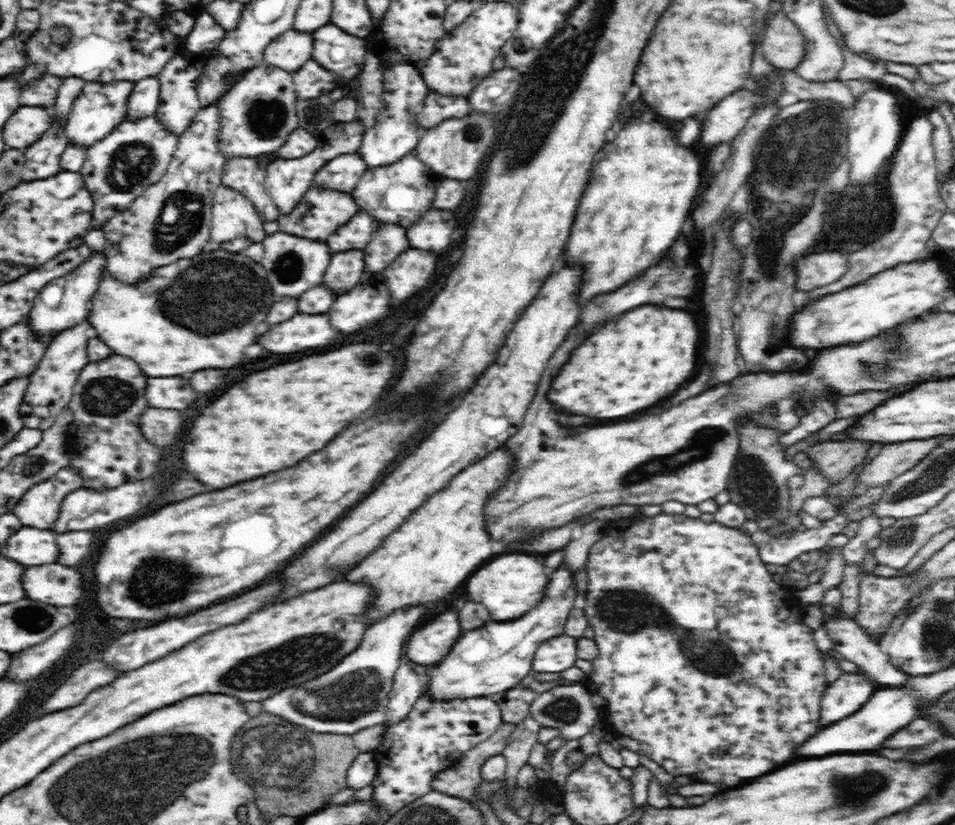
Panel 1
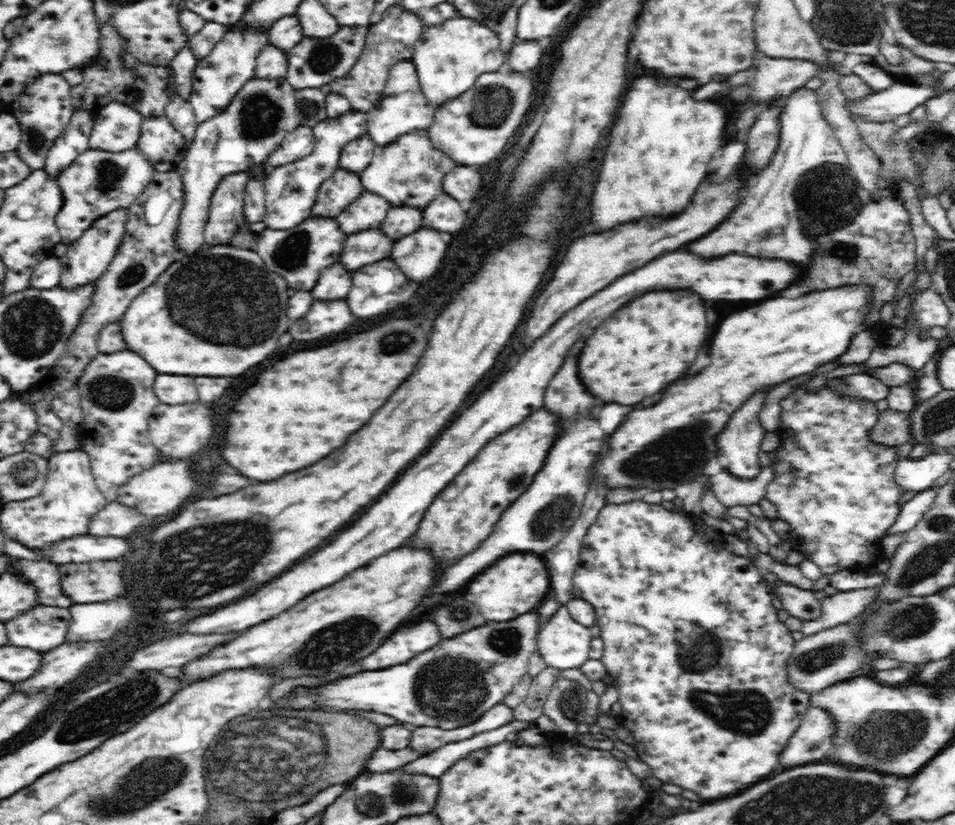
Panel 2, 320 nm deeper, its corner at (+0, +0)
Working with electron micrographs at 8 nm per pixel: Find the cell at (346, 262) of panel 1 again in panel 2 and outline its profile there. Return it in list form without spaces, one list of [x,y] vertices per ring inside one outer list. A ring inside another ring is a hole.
[[[366,230],[358,232],[358,236],[348,236],[340,262],[346,264],[348,270],[358,270],[366,264],[388,258],[392,252],[392,240],[388,240],[382,230]]]

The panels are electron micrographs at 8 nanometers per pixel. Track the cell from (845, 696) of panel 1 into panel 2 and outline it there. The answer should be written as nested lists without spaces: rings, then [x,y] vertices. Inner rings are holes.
[[[809,708],[781,752],[777,766],[792,768],[826,758],[832,752],[832,734],[832,717],[818,708]]]

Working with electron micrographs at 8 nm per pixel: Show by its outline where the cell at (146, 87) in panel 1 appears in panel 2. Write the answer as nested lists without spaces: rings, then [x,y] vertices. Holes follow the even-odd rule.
[[[110,102],[95,112],[88,148],[103,152],[134,149],[144,122],[143,117],[120,102]]]

